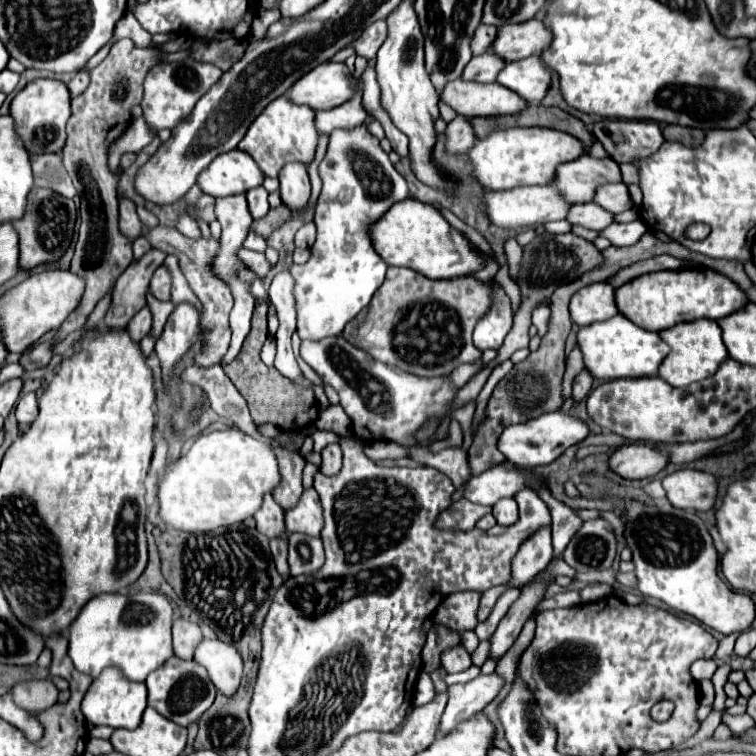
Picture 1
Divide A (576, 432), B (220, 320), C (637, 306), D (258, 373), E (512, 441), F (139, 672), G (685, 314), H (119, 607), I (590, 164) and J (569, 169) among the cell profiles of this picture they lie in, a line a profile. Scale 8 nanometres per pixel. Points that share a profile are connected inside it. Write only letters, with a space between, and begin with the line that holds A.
A E
B
C G
D
F H
I J

